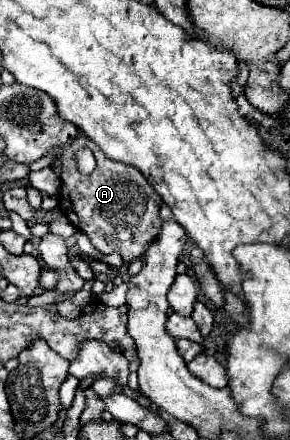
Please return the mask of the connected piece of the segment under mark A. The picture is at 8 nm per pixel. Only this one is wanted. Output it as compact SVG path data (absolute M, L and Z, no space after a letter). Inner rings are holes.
M83 136L83 144L87 146L97 160L97 168L85 176L77 170L75 162L75 150L71 146L65 146L61 152L63 158L63 168L61 168L61 192L59 192L59 210L63 216L83 234L89 236L91 244L101 252L101 254L111 254L115 252L107 242L105 242L105 232L115 232L119 236L119 254L123 256L125 262L133 262L135 258L141 258L145 250L151 246L151 242L157 238L161 230L161 216L159 210L163 206L161 196L153 190L151 182L135 168L127 166L117 160L109 160L93 140Z

